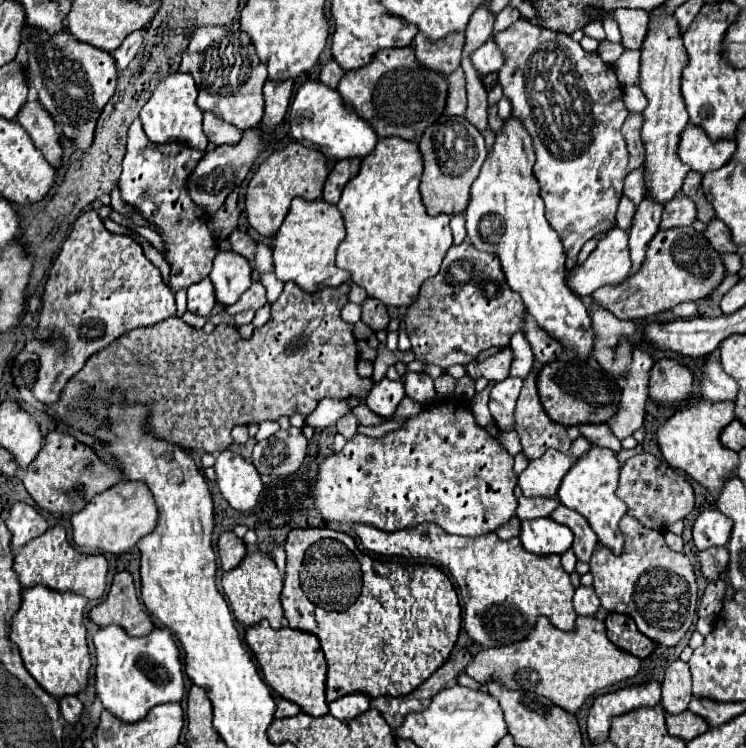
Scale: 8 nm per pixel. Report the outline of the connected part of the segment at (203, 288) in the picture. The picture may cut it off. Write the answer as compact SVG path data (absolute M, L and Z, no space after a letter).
M203 279L187 289L187 309L195 315L209 315L215 307L215 289L211 279Z

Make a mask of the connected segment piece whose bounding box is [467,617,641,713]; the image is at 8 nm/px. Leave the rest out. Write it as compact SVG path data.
M539 617L531 635L519 643L483 649L467 667L467 675L485 685L491 677L499 679L507 689L533 691L551 699L561 709L575 713L589 697L601 689L631 679L639 673L641 661L625 651L619 651L607 637L603 621L595 617L577 617L575 631L567 633L551 625L547 617Z

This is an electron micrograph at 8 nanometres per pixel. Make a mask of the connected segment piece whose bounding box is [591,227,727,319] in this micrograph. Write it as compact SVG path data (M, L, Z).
M677 227L677 229L667 229L667 231L661 229L651 239L651 249L647 249L647 259L645 259L643 267L639 269L639 273L629 277L627 281L623 281L619 285L599 287L599 291L595 291L591 295L591 301L595 305L611 311L617 319L645 319L649 315L669 311L683 301L699 301L699 299L709 297L719 287L719 283L723 281L725 275L727 273L725 273L721 255L717 255L713 251L713 247L709 245L709 241L705 239L703 233L697 233L693 227Z

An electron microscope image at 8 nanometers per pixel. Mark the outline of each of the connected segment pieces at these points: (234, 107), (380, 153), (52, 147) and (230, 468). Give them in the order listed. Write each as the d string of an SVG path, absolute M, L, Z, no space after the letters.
M209 25L191 35L191 43L183 53L179 71L187 71L199 89L197 105L211 111L223 121L243 129L257 127L263 117L263 83L267 67L259 61L251 37L233 25Z
M397 137L379 139L377 147L361 159L359 173L347 183L343 195L337 203L347 227L347 237L337 249L335 265L341 269L351 271L351 281L363 287L369 297L379 299L383 305L411 305L419 295L419 287L425 279L439 273L441 261L447 249L453 245L453 235L449 229L449 217L427 215L421 193L419 193L419 179L423 173L423 157L415 141L405 141Z
M33 101L33 103L23 105L23 109L17 115L17 121L29 133L29 137L33 139L35 147L43 153L47 163L59 169L61 159L63 159L63 149L61 149L59 133L51 115L37 101Z
M223 451L217 455L215 471L219 491L233 509L251 511L259 503L263 481L253 463L233 451Z

